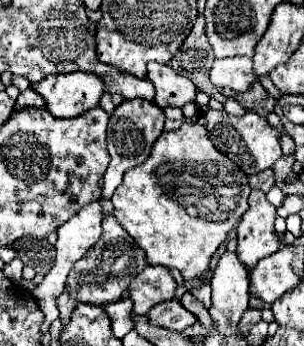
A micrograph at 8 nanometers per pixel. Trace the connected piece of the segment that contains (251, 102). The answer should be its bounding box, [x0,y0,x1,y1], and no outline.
[225,82,277,118]

